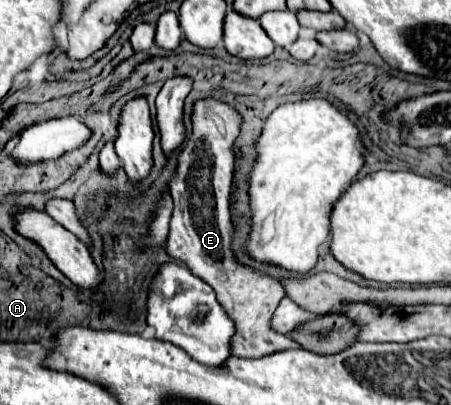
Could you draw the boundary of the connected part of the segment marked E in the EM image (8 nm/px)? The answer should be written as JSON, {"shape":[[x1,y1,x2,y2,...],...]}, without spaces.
{"shape":[[208,97,194,101,190,119,192,129,176,155,176,171,170,177,174,213,170,219,166,253,216,291,218,303,222,303,222,309,230,315,236,327,236,335,230,339,232,355,258,359,276,351,298,347,298,343,274,331,270,325,280,299,286,295,282,285,274,277,242,265,232,253,234,229,228,211,234,165,232,145,240,135,242,117,232,105]]}

